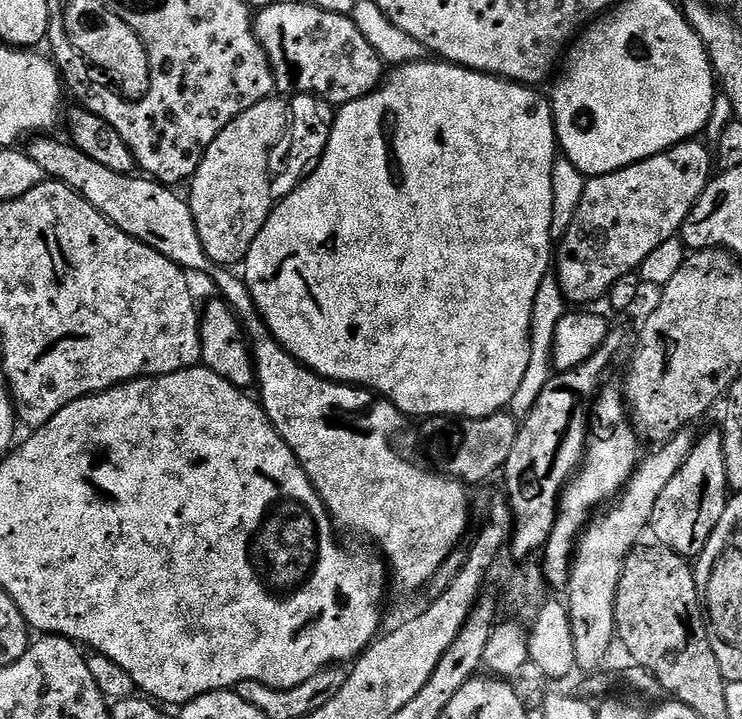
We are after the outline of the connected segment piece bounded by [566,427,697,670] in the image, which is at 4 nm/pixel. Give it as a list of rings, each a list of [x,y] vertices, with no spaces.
[[[691,427],[683,428],[659,445],[653,456],[645,455],[636,465],[636,471],[629,478],[623,492],[616,497],[611,507],[601,511],[591,521],[590,527],[576,545],[566,585],[566,607],[574,634],[577,669],[599,669],[599,664],[607,658],[608,651],[612,648],[612,640],[614,644],[617,639],[614,602],[618,594],[618,582],[622,578],[624,560],[641,543],[640,535],[649,531],[654,506],[658,506],[662,490],[666,490],[670,478],[674,478],[674,474],[682,470],[682,462],[690,458],[690,450],[694,450],[697,438],[697,433],[692,431]]]

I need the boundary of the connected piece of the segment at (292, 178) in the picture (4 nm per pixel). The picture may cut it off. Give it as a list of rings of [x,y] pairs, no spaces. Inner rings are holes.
[[[292,94],[287,98],[269,98],[250,106],[250,110],[234,118],[226,130],[210,142],[198,170],[191,178],[192,193],[187,193],[186,199],[192,207],[194,226],[198,226],[198,238],[202,238],[202,250],[206,250],[213,265],[243,265],[254,238],[258,238],[272,209],[296,189],[309,165],[319,160],[328,145],[330,131],[330,116],[324,111],[324,101],[315,96]]]

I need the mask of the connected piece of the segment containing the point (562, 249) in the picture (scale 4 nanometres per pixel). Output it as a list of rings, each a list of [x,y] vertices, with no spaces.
[[[696,138],[687,140],[617,172],[593,176],[585,183],[582,202],[578,202],[578,214],[574,214],[574,222],[570,222],[554,252],[554,275],[569,305],[592,306],[595,300],[603,301],[623,276],[633,275],[642,262],[650,258],[652,251],[679,233],[714,172],[713,153],[707,143],[700,142]]]

